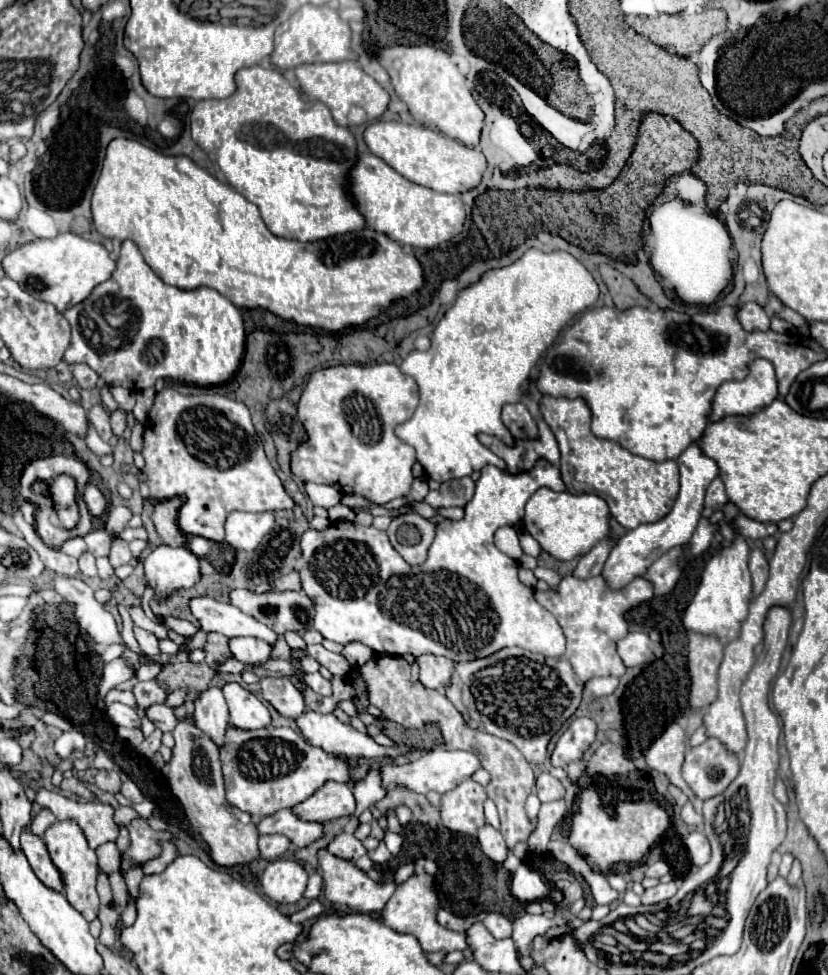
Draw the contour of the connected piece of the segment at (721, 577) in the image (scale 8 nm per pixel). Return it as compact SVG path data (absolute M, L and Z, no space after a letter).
M736 536L736 542L730 548L714 554L704 566L696 594L682 616L682 626L686 632L702 632L702 636L718 636L722 646L736 640L740 626L748 616L748 604L752 598L752 580L748 572L748 544L742 536Z

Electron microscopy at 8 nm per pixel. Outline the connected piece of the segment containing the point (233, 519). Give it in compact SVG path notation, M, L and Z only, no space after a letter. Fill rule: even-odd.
M232 512L226 518L226 542L238 550L254 550L260 540L272 530L272 512Z

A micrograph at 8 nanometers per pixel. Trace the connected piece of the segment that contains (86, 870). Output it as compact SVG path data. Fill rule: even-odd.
M64 820L64 822L54 822L46 834L42 836L50 858L54 862L54 866L58 868L60 876L62 876L62 884L64 884L64 896L68 898L68 902L88 920L92 922L98 916L98 894L96 894L96 870L98 870L98 858L96 852L88 848L86 838L82 834L82 830L78 828L78 824L74 820Z

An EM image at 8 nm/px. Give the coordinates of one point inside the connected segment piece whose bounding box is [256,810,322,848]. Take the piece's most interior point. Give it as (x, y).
(300, 833)

